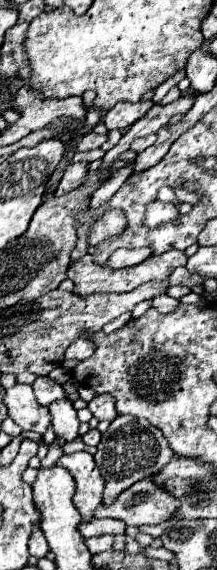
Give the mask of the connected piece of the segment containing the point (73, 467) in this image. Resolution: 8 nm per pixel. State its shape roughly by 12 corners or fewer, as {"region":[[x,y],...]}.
{"region":[[88,452],[64,454],[58,466],[74,482],[74,504],[92,518],[104,478]]}

